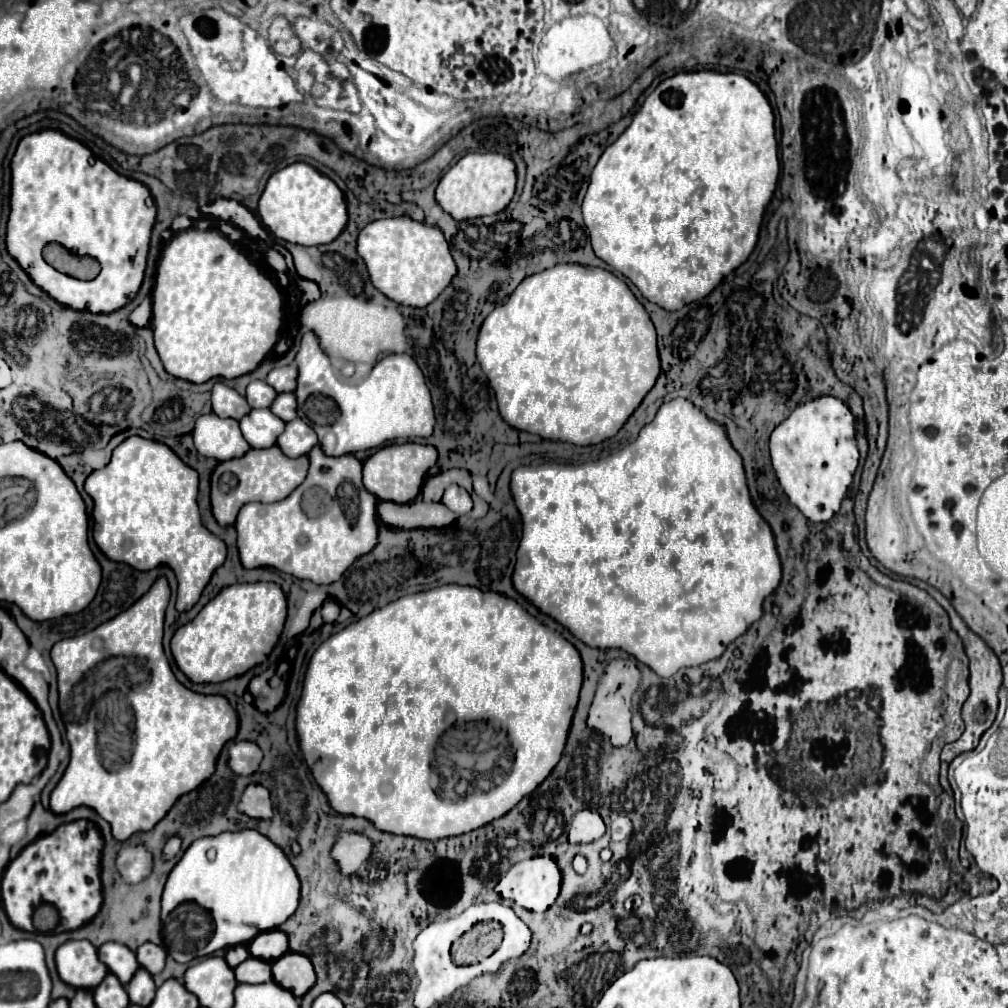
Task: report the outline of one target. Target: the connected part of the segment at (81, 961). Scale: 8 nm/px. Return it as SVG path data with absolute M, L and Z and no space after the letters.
M66 941L56 951L56 969L64 983L78 989L94 989L108 975L90 941Z

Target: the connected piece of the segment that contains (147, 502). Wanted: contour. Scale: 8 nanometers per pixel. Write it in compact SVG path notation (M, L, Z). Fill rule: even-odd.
M134 435L114 449L104 469L86 479L84 489L94 499L94 541L102 553L138 571L170 565L178 579L176 609L192 609L228 553L226 543L202 525L196 503L198 473L168 445Z

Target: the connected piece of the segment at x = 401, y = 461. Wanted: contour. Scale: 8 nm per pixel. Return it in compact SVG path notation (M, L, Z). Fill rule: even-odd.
M402 443L386 445L364 461L364 487L378 499L394 503L410 503L418 497L426 471L438 461L438 451L432 445Z

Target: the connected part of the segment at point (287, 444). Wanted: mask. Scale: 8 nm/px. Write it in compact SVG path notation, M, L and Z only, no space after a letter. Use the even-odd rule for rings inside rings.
M300 417L286 423L284 433L278 437L278 447L282 447L282 453L288 457L306 455L316 443L318 437L314 435L314 429L308 423L304 423Z

